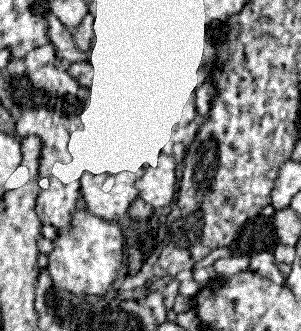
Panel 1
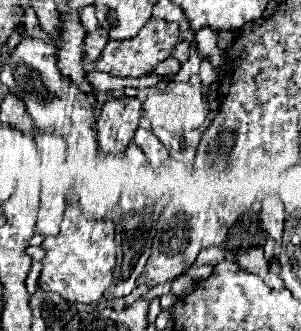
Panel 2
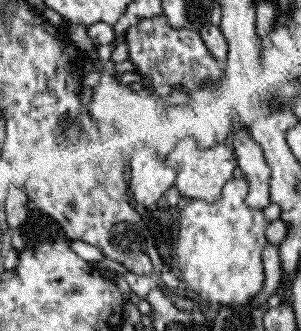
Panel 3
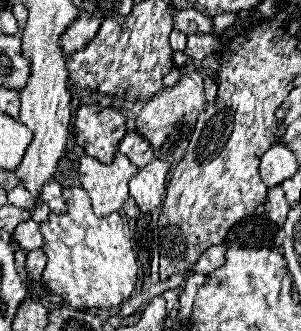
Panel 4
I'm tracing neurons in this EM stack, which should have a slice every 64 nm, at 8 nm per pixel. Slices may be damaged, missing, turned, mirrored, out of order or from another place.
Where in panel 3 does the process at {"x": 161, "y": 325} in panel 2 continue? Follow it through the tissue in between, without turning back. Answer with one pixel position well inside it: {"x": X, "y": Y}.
{"x": 132, "y": 314}

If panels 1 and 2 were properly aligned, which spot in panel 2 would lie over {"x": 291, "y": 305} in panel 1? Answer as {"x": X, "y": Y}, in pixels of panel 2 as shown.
{"x": 280, "y": 305}

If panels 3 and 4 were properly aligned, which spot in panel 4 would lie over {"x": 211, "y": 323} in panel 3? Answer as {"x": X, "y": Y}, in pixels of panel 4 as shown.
{"x": 106, "y": 328}

